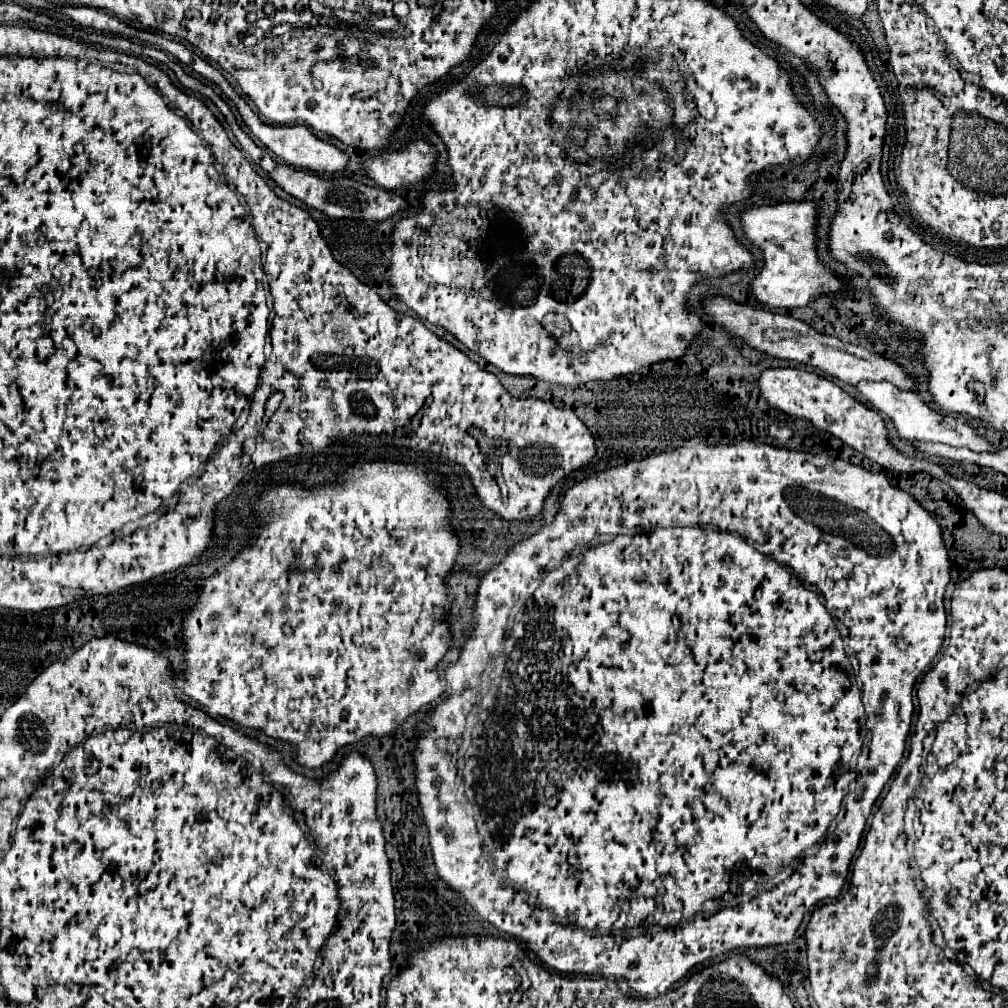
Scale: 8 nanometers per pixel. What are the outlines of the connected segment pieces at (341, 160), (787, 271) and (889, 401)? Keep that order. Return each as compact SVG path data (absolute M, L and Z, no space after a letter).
M236 93L234 95L234 105L238 107L244 123L250 127L250 131L272 151L276 153L278 157L282 157L284 161L288 161L288 165L294 165L294 167L302 167L302 169L310 169L310 171L326 171L326 173L340 173L346 169L348 165L348 155L344 151L340 151L338 147L318 139L308 127L304 125L296 125L296 127L272 127L272 125L266 125L258 119L258 115L250 109L250 105Z
M792 201L778 205L760 205L740 211L742 231L754 247L760 247L764 255L762 271L750 281L750 293L758 303L782 309L804 307L810 299L822 293L836 293L844 285L826 269L816 257L816 203Z
M862 381L862 383L856 385L856 391L868 407L886 415L894 423L894 427L896 427L896 431L902 439L946 443L946 445L952 445L952 447L968 447L972 451L994 451L994 447L986 439L978 437L970 425L954 419L952 415L942 415L942 413L932 411L920 399L920 395L916 391L902 391L888 381L876 381L876 383L874 381Z

